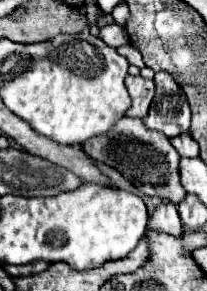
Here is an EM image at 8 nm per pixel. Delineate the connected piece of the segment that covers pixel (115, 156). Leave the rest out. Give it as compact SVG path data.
M124 116L114 126L114 130L108 130L104 136L98 136L94 140L90 138L86 144L82 144L82 150L86 150L94 160L106 162L108 166L116 168L146 196L158 196L174 204L186 198L186 190L182 190L180 184L180 154L176 154L174 146L164 134L146 130L144 122L138 118Z

